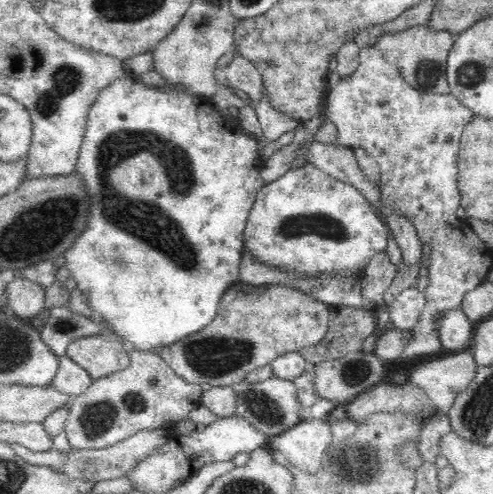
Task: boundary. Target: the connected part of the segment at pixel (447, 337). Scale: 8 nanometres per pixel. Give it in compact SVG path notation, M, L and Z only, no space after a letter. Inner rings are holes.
M458 307L442 314L438 320L439 339L446 350L465 350L472 343L476 324L470 323L465 312Z

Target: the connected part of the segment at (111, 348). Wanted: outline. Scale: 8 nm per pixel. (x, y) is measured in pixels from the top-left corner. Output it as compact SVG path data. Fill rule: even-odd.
M110 331L74 340L68 345L67 355L85 368L93 381L128 368L131 360L124 344Z

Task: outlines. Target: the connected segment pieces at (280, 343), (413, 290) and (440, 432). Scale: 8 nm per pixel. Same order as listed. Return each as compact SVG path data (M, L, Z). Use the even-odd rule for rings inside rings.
M238 281L232 284L218 304L217 318L200 332L194 332L176 344L162 346L156 353L160 355L174 372L190 384L210 384L228 386L245 380L246 375L262 366L268 366L284 352L300 352L306 346L318 344L330 325L330 304L313 299L302 291L288 285L249 285Z
M409 287L400 292L390 305L390 326L398 330L408 331L421 320L426 304L425 294L416 287Z
M438 412L430 422L421 427L419 438L420 454L425 462L436 463L440 452L440 438L451 430L451 420L448 413Z

